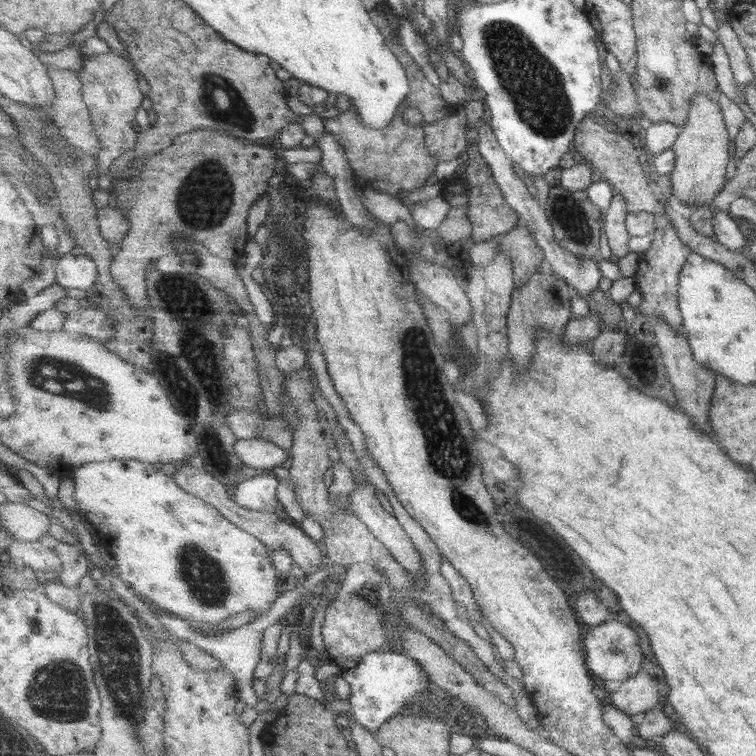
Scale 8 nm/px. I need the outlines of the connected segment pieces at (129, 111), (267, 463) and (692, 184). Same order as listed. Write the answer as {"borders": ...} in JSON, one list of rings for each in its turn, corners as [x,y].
{"borders":[[[[119,52],[110,54],[91,55],[84,58],[82,69],[78,72],[84,83],[84,98],[89,104],[98,136],[101,136],[102,152],[98,157],[97,174],[102,170],[110,170],[114,160],[132,152],[138,144],[138,131],[136,123],[138,108],[144,102],[144,94],[138,82],[138,73],[135,66]]],[[[260,438],[238,440],[236,451],[243,458],[245,464],[259,469],[280,467],[290,458],[290,455],[292,458],[294,455],[293,449],[284,449],[270,440]]],[[[701,92],[695,94],[689,106],[686,124],[671,148],[675,152],[675,167],[669,174],[672,192],[689,206],[706,207],[726,184],[726,165],[730,140],[724,125],[724,116],[716,99],[708,98]]]]}

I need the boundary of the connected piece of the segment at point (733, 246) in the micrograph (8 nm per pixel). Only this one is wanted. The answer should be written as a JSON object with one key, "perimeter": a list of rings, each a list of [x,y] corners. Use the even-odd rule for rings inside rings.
{"perimeter":[[[727,212],[713,214],[714,235],[720,244],[736,253],[748,254],[748,240],[741,221],[733,219]]]}

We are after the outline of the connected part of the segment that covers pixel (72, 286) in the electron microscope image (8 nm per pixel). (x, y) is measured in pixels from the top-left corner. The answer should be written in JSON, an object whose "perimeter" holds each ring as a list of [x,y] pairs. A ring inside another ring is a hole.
{"perimeter":[[[68,253],[57,264],[59,283],[75,293],[82,289],[89,291],[99,282],[100,272],[97,262],[88,254]]]}

